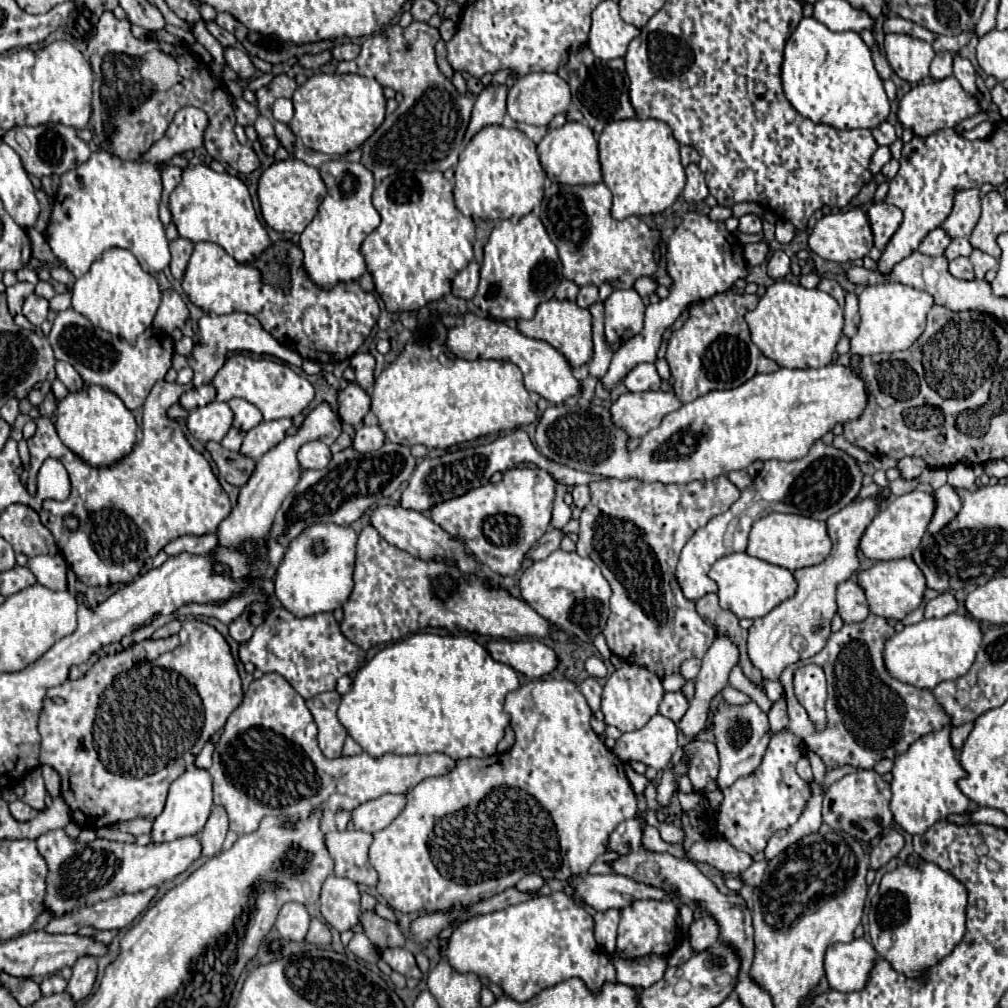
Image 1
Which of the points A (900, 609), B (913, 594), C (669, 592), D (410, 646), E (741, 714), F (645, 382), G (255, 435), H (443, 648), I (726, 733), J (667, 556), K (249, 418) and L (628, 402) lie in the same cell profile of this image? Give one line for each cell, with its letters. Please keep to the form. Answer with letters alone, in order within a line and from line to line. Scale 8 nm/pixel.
A B
C J
D H
E I
F
G
K
L

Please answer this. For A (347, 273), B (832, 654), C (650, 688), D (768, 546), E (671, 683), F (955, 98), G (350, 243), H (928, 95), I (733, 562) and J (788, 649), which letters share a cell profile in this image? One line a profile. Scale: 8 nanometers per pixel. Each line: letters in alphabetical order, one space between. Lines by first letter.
A G
B
C
D
E
F H
I
J

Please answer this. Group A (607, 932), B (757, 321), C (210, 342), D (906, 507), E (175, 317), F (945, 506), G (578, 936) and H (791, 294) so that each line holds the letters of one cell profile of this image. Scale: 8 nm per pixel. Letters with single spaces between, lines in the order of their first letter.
A
B H
C
D
E
F
G

